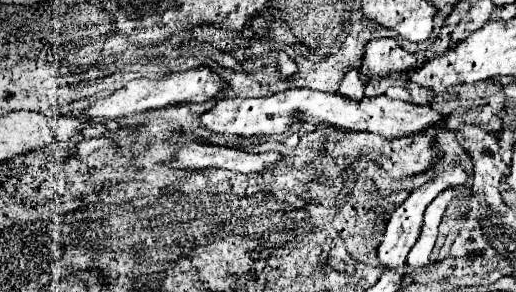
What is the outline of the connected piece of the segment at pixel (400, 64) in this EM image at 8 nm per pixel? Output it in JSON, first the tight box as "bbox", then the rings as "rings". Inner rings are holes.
{"bbox":[359,39,417,77],"rings":[[[373,39],[367,45],[363,67],[359,69],[365,77],[405,73],[417,63],[417,55],[399,49],[395,39]]]}

